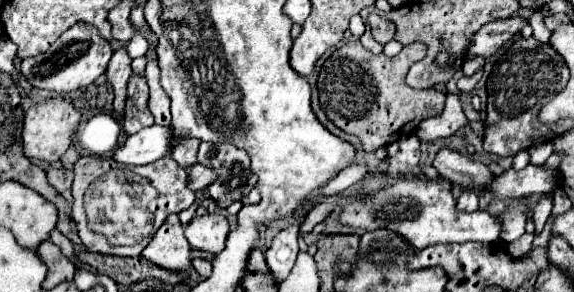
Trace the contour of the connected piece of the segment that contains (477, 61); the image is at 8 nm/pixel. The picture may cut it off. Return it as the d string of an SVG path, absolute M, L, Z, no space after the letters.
M474 57L464 61L462 71L464 75L471 76L485 64L485 59L482 57Z

